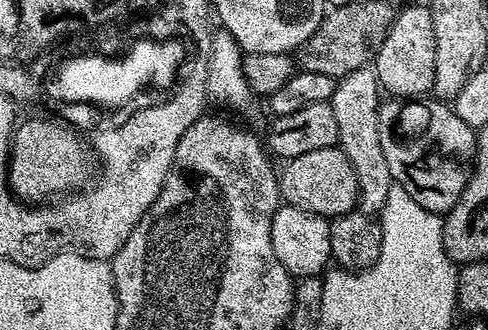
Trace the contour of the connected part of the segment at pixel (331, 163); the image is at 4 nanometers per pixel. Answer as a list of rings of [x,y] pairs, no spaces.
[[[340,146],[299,154],[299,158],[284,161],[283,167],[279,183],[281,199],[286,205],[326,218],[345,215],[358,207],[356,172]]]

